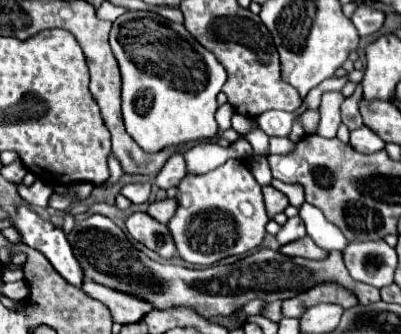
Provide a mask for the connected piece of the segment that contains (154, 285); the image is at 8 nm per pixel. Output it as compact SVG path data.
M93 214L77 222L67 238L87 278L117 290L139 294L141 298L147 298L153 304L153 308L169 308L183 304L195 308L205 318L213 318L219 314L231 314L239 306L251 300L261 300L261 302L285 300L303 290L309 290L309 286L313 284L327 280L335 280L347 286L349 290L355 290L361 304L371 304L379 300L377 288L367 286L363 282L355 282L347 274L341 252L331 252L325 260L305 260L305 258L289 258L275 250L261 248L259 252L249 254L233 264L213 264L203 270L189 270L183 266L153 262L149 256L145 256L127 240L123 230L111 218L103 214Z

